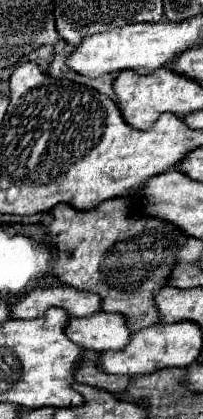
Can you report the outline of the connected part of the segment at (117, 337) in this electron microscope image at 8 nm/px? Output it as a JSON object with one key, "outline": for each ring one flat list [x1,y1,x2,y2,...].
{"outline":[[101,313,87,315,87,317,73,317,67,321,65,327,67,337,83,349,93,351,117,351,117,347,125,347,131,333,127,323,117,313]]}

